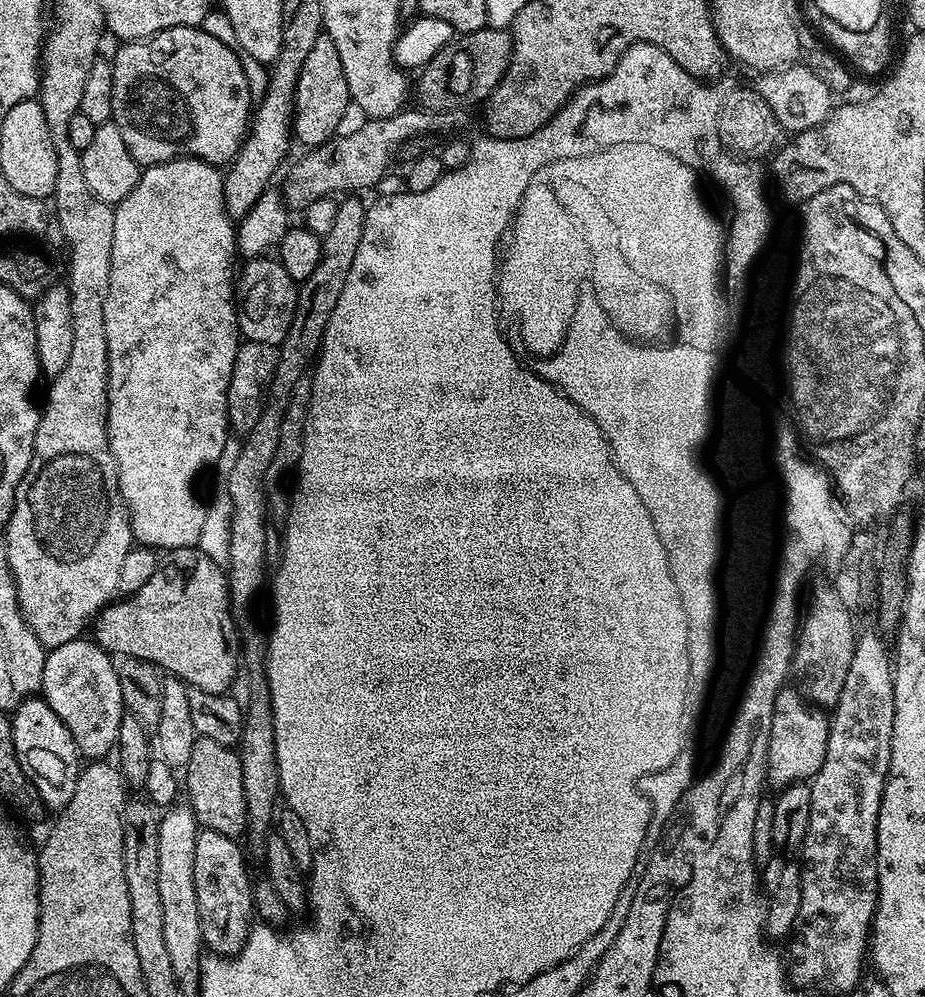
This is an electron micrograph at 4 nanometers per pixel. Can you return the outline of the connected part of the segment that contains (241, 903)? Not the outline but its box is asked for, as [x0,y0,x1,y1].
[194,830,253,956]

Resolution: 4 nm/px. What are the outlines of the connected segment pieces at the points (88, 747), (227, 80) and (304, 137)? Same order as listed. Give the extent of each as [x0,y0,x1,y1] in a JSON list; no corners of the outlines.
[[40,638,126,762],[111,26,254,166],[294,34,350,149]]

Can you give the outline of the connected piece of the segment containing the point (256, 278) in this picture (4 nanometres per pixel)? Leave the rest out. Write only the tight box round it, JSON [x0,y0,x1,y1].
[234,258,297,345]

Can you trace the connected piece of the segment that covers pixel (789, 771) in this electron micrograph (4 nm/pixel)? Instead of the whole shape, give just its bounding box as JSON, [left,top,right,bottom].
[766,687,829,786]

